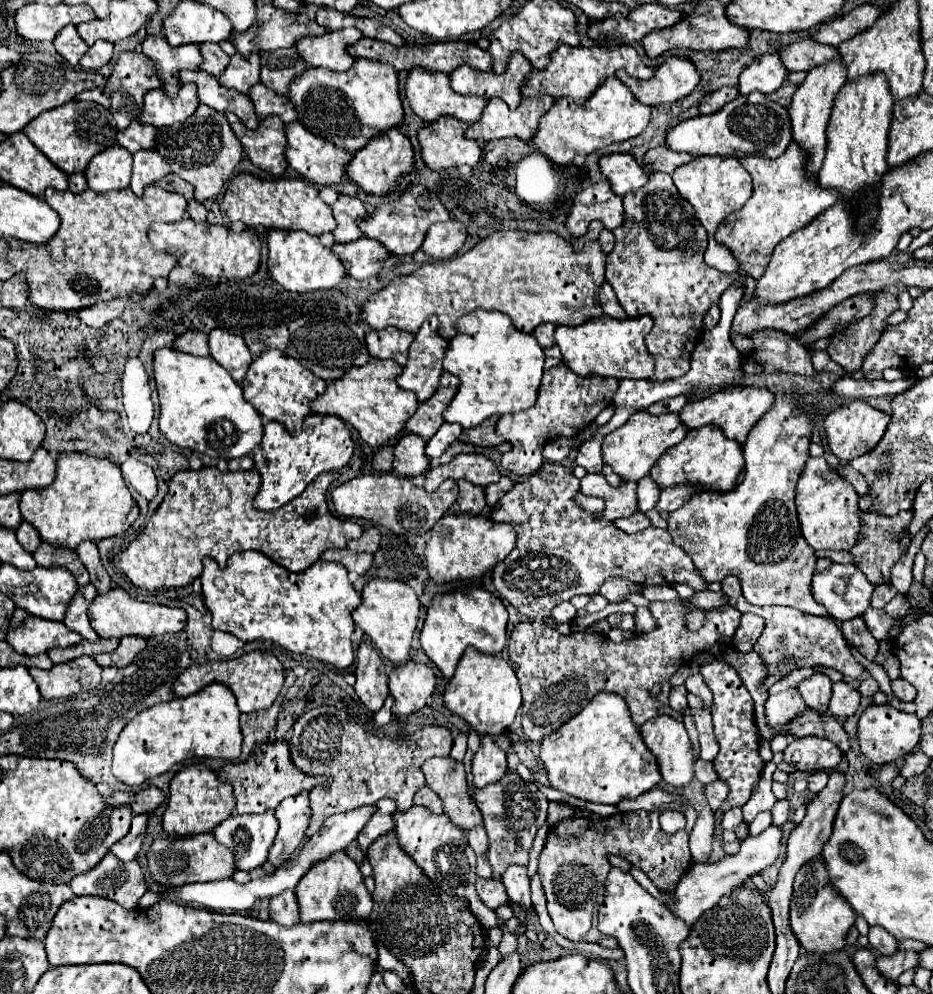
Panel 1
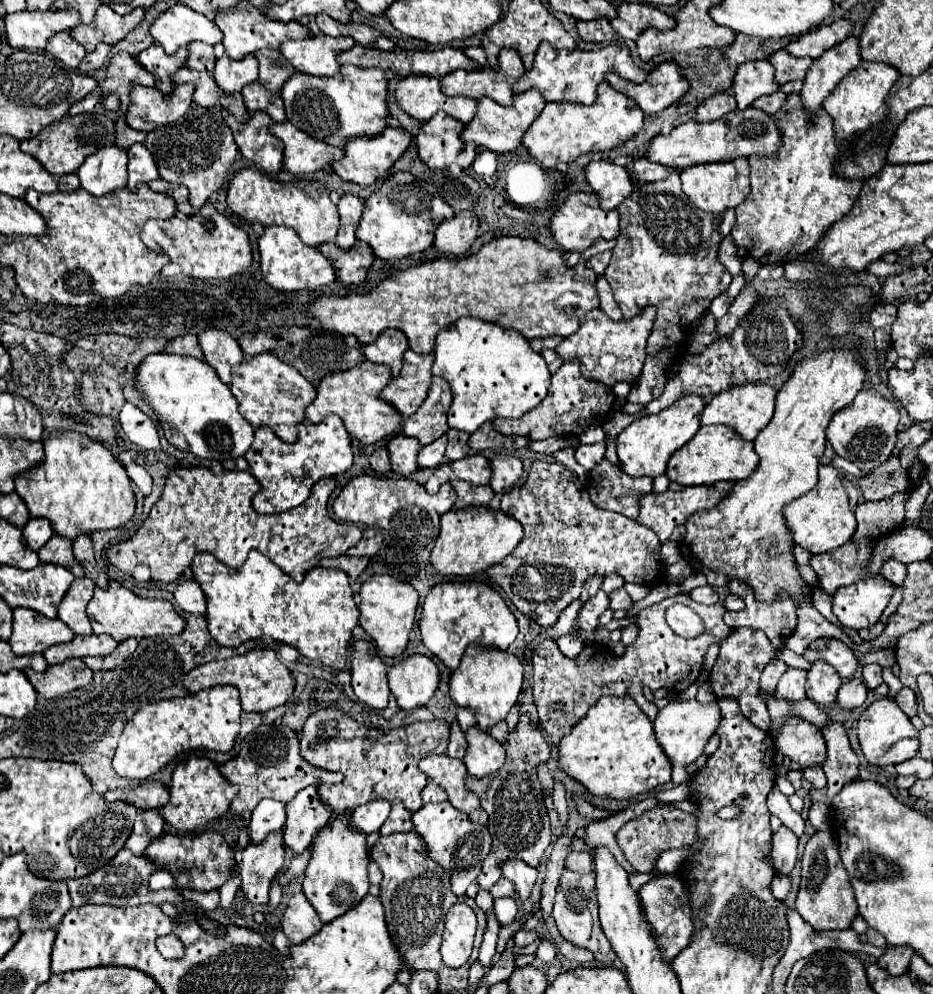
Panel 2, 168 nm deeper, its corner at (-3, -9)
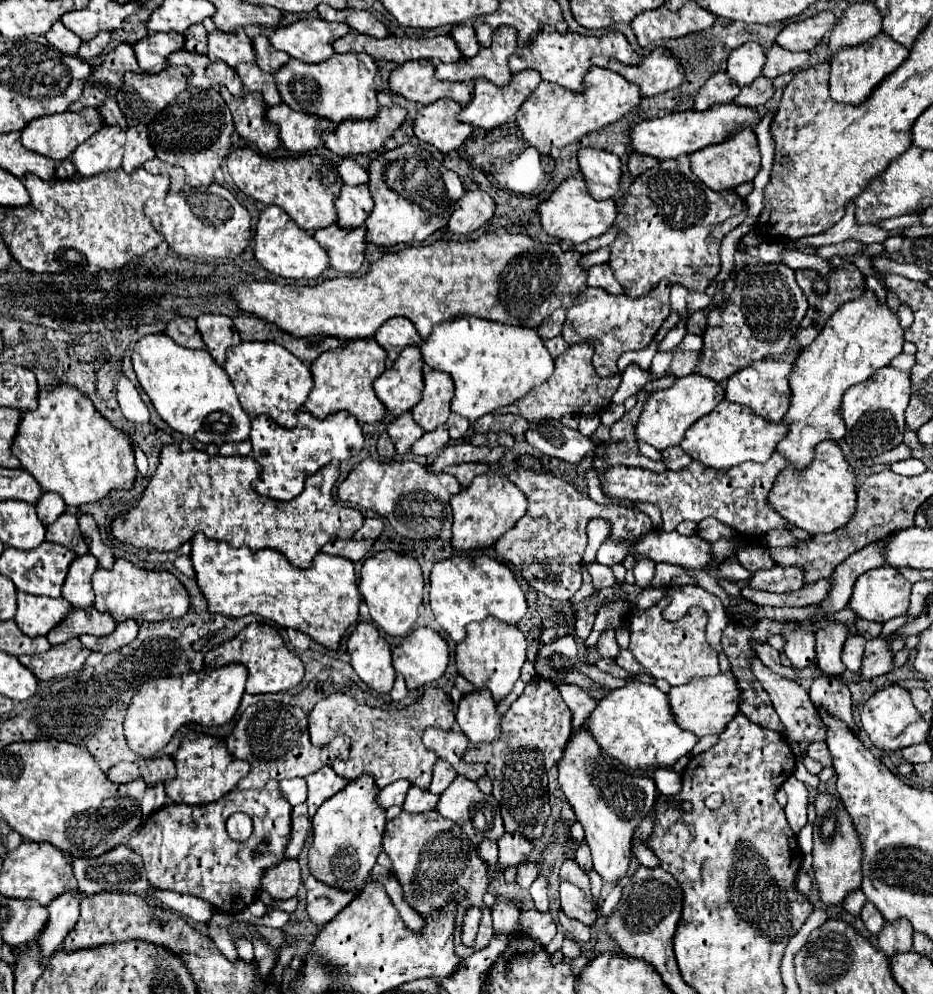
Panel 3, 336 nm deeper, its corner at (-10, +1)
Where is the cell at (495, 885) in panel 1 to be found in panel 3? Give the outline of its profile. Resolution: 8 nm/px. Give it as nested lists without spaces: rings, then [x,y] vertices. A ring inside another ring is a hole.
[[[522,863],[522,865],[518,865],[516,883],[518,883],[522,889],[528,889],[528,887],[538,879],[538,873],[540,873],[538,863]]]

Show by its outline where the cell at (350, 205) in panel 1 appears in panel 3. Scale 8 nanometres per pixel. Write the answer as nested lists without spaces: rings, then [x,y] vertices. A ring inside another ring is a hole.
[[[342,185],[340,197],[336,199],[338,225],[344,229],[360,227],[372,213],[374,201],[368,185]]]

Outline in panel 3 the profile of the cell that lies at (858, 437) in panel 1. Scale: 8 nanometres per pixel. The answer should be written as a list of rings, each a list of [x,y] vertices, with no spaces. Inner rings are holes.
[[[894,367],[878,369],[870,379],[850,387],[842,399],[842,415],[846,421],[846,437],[850,451],[858,459],[878,457],[902,443],[904,411],[910,401],[910,373]]]

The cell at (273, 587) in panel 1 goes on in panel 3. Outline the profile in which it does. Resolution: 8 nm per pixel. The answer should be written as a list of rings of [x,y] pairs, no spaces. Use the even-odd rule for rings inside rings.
[[[196,533],[192,537],[190,559],[196,571],[196,583],[212,613],[222,613],[226,617],[256,613],[280,627],[302,631],[316,643],[334,651],[340,647],[346,629],[358,621],[358,605],[362,597],[356,585],[354,563],[346,561],[346,557],[318,553],[310,569],[298,569],[290,565],[280,551],[250,551],[248,547],[234,549]]]

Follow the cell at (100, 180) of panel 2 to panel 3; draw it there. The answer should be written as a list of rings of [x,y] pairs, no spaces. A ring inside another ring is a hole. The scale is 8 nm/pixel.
[[[104,125],[88,141],[78,145],[72,153],[72,163],[80,175],[98,175],[108,169],[122,167],[122,149],[126,141],[126,131],[120,127]]]

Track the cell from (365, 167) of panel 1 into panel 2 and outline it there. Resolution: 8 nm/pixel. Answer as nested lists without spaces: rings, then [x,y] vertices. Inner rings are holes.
[[[387,127],[387,131],[383,131],[383,135],[377,135],[375,139],[355,139],[353,143],[349,143],[345,147],[345,159],[335,163],[333,171],[343,181],[351,181],[351,183],[357,183],[361,187],[369,187],[369,185],[373,185],[379,179],[385,179],[389,175],[389,169],[395,165],[397,159],[403,157],[409,143],[411,143],[411,135],[405,129]]]

